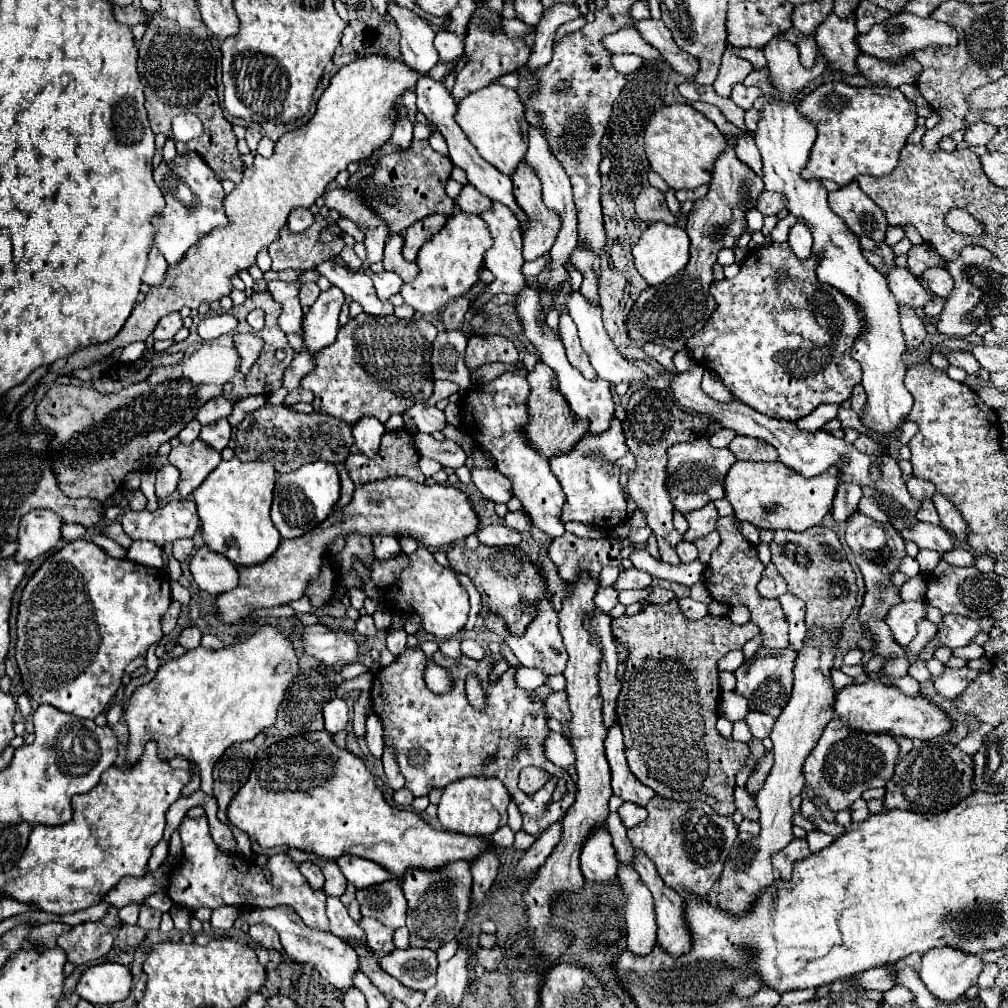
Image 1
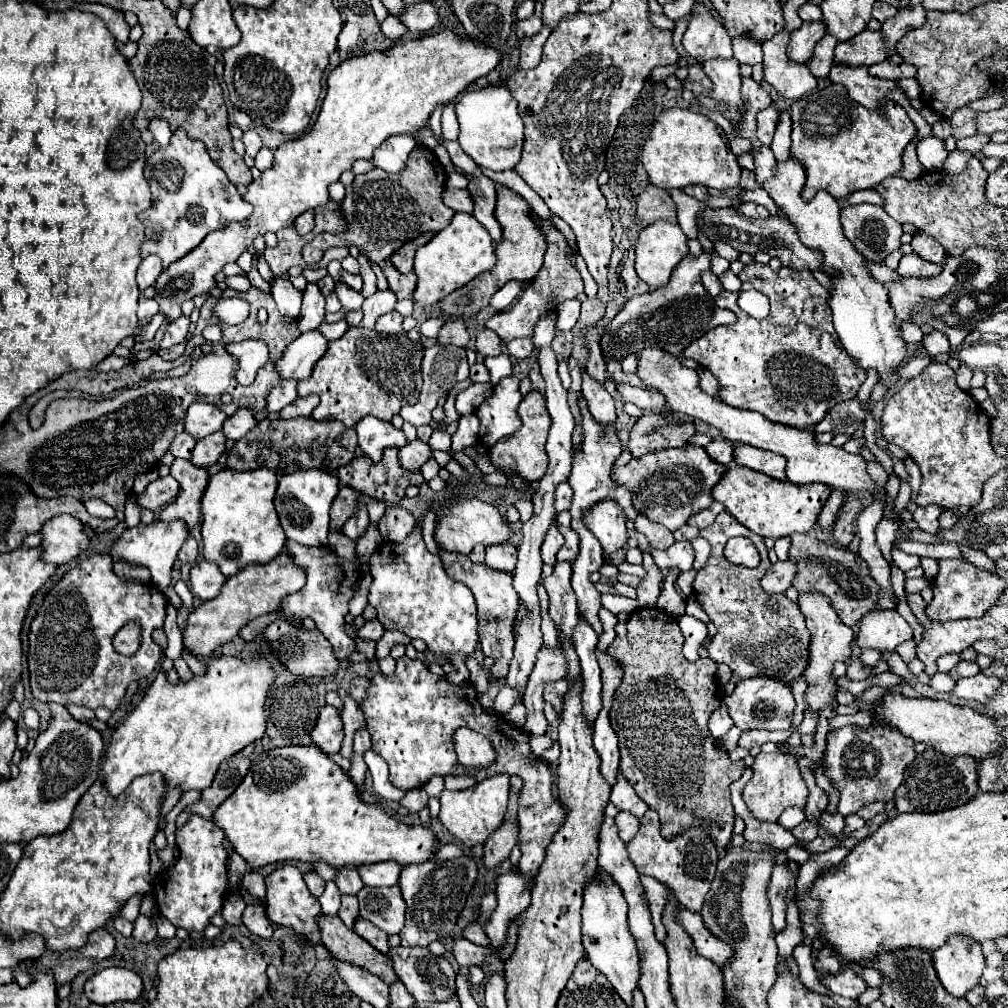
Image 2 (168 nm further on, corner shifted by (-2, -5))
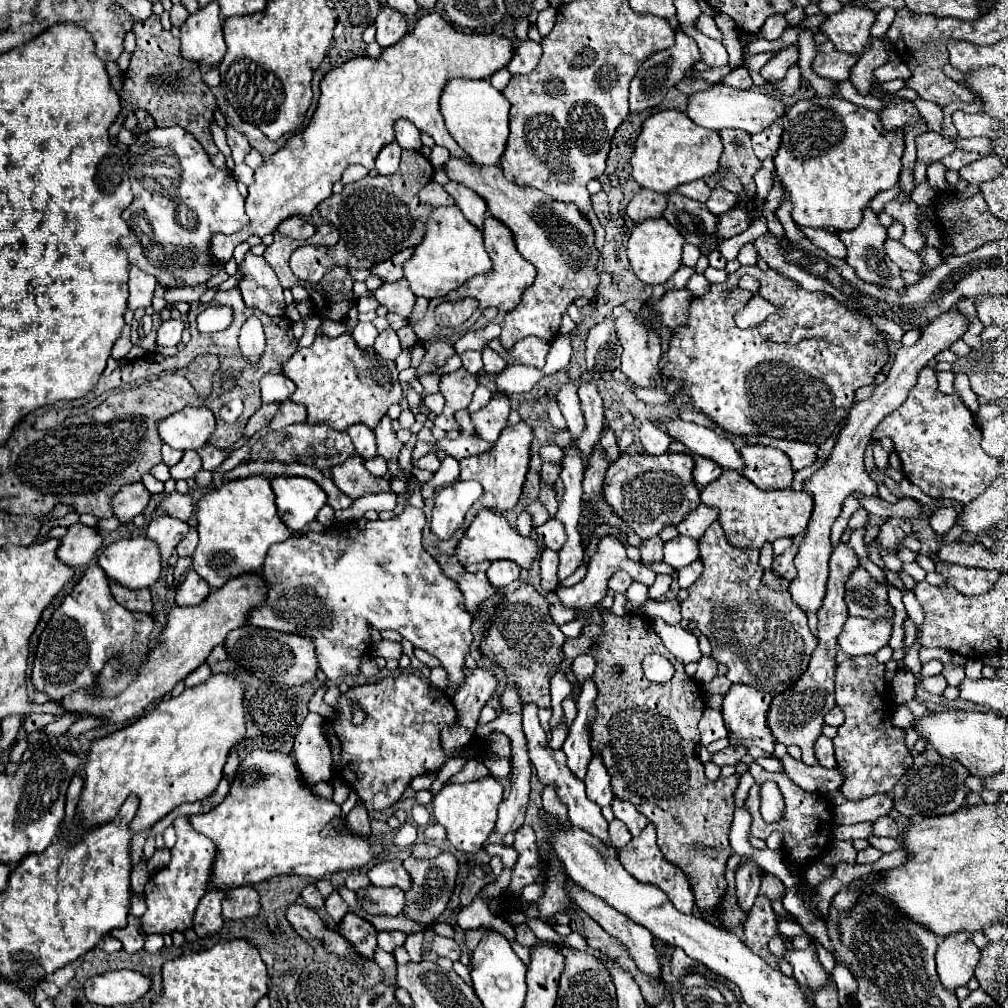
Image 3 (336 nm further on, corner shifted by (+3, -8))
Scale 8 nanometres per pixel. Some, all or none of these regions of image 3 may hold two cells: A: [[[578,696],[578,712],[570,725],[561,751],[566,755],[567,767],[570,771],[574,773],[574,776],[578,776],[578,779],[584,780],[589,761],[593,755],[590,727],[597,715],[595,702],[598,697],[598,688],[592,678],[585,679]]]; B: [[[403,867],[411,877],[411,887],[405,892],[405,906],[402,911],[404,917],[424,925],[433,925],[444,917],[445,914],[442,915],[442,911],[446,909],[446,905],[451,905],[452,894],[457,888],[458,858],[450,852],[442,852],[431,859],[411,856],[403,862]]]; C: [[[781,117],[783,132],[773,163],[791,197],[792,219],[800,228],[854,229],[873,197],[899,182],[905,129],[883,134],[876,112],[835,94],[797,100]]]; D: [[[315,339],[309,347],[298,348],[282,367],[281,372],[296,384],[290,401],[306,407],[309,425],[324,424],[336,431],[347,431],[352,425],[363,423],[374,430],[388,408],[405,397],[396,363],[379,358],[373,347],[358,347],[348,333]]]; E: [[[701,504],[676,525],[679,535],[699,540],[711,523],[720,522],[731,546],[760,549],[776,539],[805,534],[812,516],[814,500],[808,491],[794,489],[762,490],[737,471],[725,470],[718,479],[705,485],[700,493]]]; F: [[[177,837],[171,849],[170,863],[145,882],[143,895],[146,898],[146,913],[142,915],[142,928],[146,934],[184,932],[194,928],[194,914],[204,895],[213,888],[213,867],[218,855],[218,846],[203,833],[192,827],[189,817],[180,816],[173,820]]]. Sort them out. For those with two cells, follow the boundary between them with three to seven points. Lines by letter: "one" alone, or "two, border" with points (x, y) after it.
A: one
B: one
C: one
D: one
E: two, border (701, 504), (714, 506), (718, 511), (718, 519)
F: one

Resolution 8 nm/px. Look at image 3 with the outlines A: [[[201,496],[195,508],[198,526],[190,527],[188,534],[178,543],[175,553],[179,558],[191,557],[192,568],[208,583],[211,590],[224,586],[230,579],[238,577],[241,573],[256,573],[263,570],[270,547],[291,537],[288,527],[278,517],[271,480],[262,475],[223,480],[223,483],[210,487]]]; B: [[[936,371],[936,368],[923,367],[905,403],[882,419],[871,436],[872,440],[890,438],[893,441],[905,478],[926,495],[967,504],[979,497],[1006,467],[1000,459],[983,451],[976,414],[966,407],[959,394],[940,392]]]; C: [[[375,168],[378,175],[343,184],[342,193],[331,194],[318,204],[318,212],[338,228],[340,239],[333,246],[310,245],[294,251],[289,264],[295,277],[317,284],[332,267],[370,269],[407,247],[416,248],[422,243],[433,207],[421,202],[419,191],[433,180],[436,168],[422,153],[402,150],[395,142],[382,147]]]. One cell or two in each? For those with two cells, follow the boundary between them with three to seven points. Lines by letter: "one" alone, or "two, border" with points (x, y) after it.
A: two, border (197, 527), (198, 540), (191, 558)
B: one
C: two, border (402, 150), (398, 168), (393, 173), (379, 174)

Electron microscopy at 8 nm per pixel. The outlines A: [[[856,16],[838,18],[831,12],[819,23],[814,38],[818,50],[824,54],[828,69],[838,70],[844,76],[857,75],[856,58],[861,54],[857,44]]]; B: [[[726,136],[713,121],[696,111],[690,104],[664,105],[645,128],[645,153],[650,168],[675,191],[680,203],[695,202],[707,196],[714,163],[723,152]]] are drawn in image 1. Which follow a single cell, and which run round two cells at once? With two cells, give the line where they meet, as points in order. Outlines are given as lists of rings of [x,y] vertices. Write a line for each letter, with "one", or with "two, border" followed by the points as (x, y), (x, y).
A: one
B: two, border (707, 186), (680, 188), (675, 191)

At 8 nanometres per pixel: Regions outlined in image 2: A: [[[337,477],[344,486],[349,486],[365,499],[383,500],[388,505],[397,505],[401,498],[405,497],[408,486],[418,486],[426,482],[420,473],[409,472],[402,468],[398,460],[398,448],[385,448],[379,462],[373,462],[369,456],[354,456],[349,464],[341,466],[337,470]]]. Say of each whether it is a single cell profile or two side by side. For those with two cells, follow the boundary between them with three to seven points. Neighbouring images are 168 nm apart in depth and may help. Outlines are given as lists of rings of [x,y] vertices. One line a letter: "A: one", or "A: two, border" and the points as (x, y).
A: one

